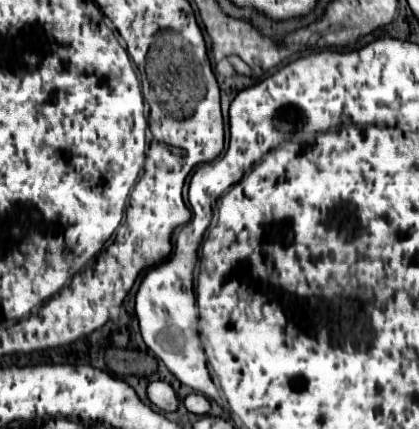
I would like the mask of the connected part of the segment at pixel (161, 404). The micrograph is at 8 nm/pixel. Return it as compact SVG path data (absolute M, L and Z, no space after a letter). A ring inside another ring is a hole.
M164 381L150 383L148 389L146 389L146 395L148 395L150 403L156 405L158 409L162 409L162 411L176 411L178 405L180 405L174 389Z

